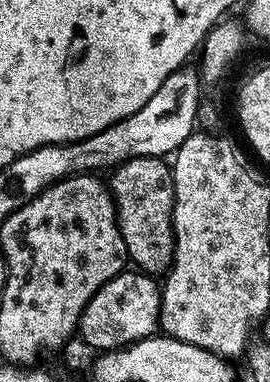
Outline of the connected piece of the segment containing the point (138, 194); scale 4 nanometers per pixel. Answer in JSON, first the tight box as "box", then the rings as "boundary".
{"box":[108,156,174,274],"boundary":[[[161,156],[132,158],[109,173],[108,187],[118,212],[129,263],[137,271],[165,274],[174,262],[174,173]]]}

